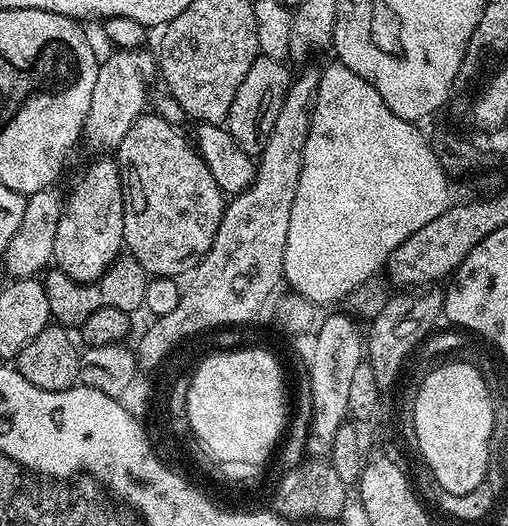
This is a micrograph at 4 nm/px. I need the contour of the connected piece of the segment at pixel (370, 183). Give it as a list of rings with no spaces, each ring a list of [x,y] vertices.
[[[332,62],[322,69],[315,103],[311,105],[301,178],[297,182],[297,198],[293,198],[293,214],[289,214],[289,234],[283,255],[283,280],[296,297],[316,306],[346,301],[355,288],[386,265],[393,250],[409,234],[417,234],[421,226],[433,222],[437,214],[451,207],[448,173],[443,171],[432,141],[427,141],[415,128],[418,127],[412,121],[393,114],[385,106],[385,98],[365,78],[357,78],[349,66]]]

